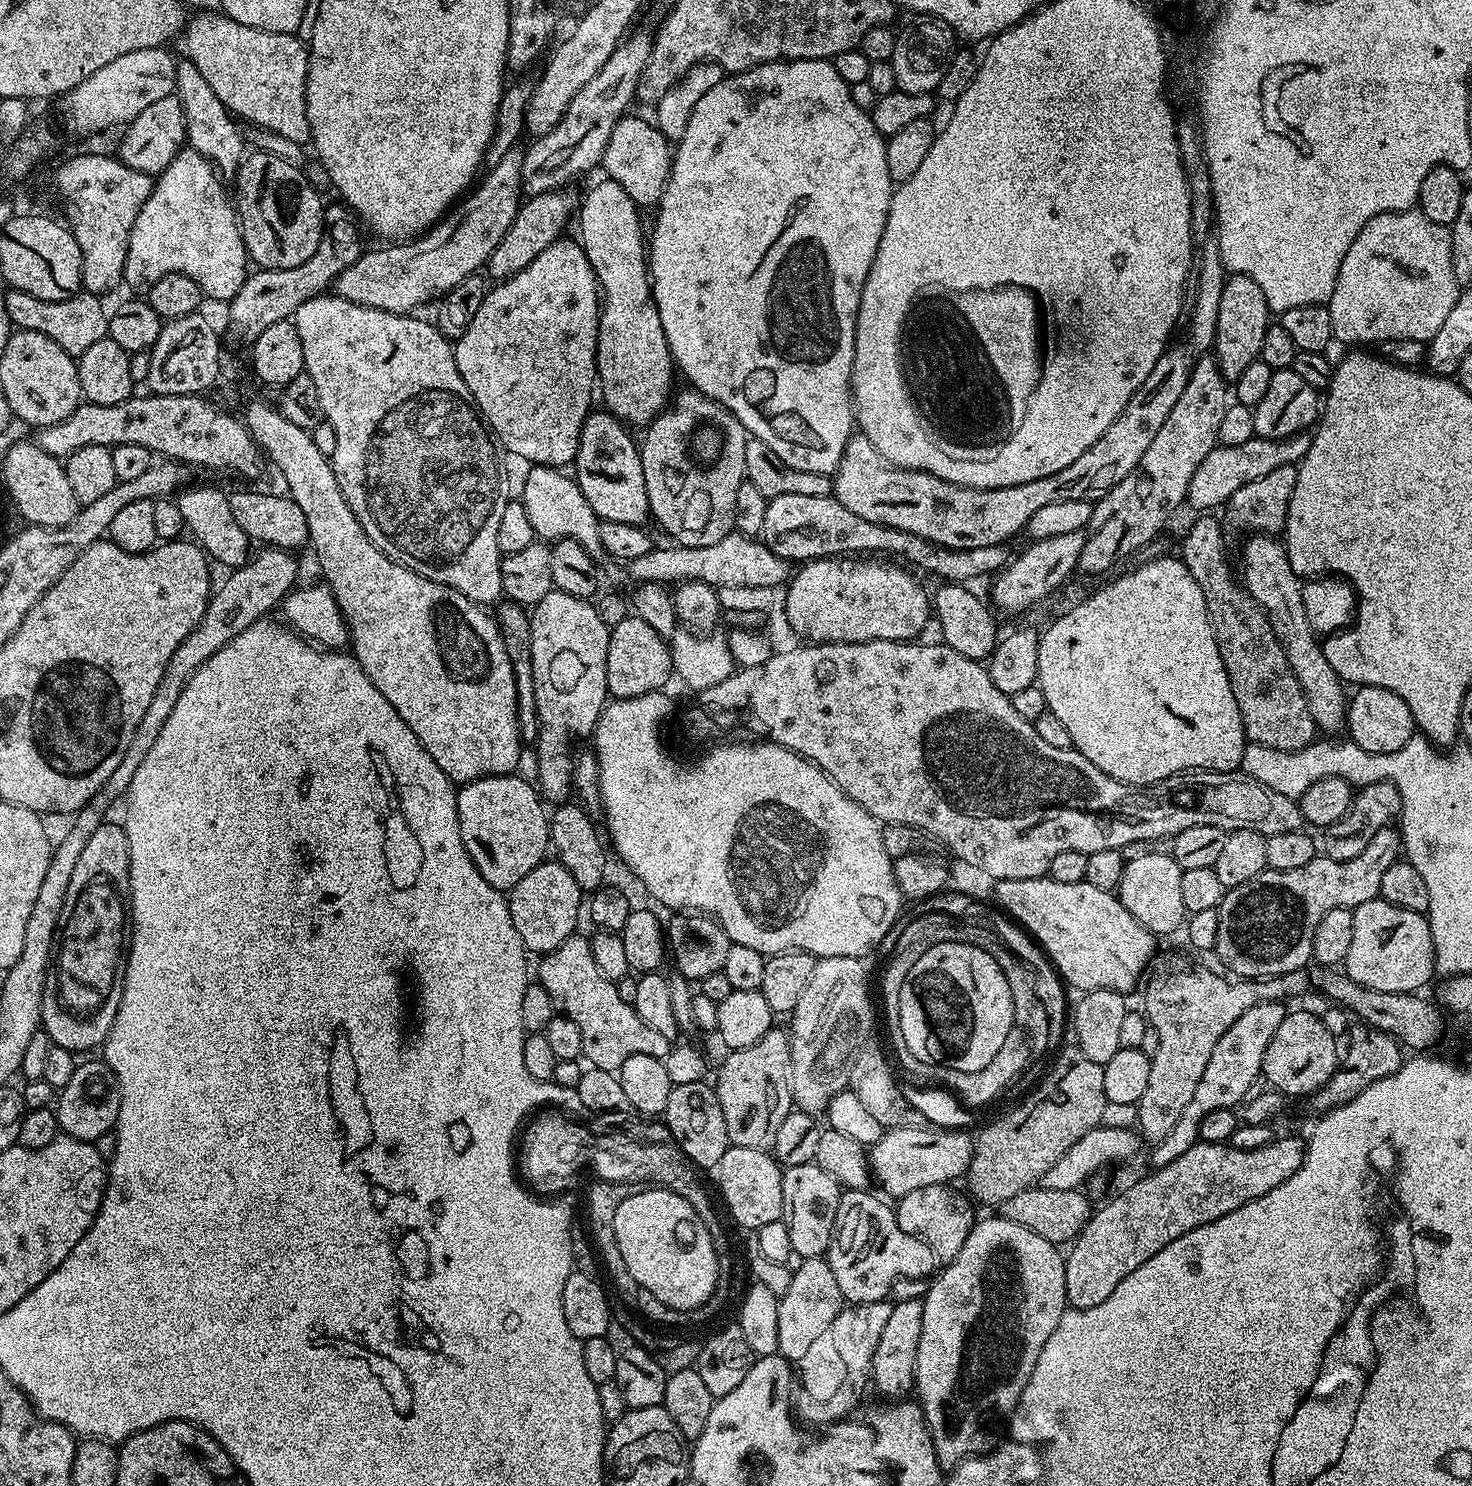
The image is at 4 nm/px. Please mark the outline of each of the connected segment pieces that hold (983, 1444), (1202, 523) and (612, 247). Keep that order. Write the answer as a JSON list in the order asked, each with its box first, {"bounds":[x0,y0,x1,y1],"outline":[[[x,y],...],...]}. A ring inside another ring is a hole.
[{"bounds":[914,1214,1069,1470],"outline":[[[993,1214],[989,1220],[980,1218],[975,1221],[962,1250],[954,1259],[945,1263],[929,1283],[928,1292],[922,1297],[922,1332],[918,1339],[914,1396],[920,1409],[924,1411],[924,1421],[934,1442],[941,1469],[951,1470],[963,1460],[969,1460],[972,1456],[983,1456],[985,1452],[996,1447],[998,1440],[995,1436],[1000,1423],[1004,1419],[1005,1423],[1015,1413],[1022,1398],[1022,1390],[1026,1390],[1026,1382],[1030,1382],[1030,1374],[1034,1374],[1034,1362],[1038,1362],[1038,1354],[1042,1354],[1042,1346],[1046,1346],[1046,1338],[1054,1334],[1054,1326],[1058,1326],[1062,1314],[1069,1307],[1064,1261],[1065,1257],[1057,1245],[1046,1242],[1046,1238],[1038,1238],[1034,1230],[1026,1230],[1026,1226],[1018,1226],[1018,1222],[1010,1222],[1004,1216]]]},{"bounds":[1179,514,1317,752],"outline":[[[1200,514],[1188,528],[1184,541],[1180,544],[1179,559],[1184,561],[1186,570],[1194,574],[1194,582],[1202,586],[1202,598],[1206,598],[1206,610],[1214,630],[1214,638],[1218,642],[1218,654],[1222,654],[1222,666],[1226,666],[1226,674],[1230,678],[1230,686],[1234,690],[1234,702],[1238,702],[1238,710],[1242,714],[1244,735],[1251,743],[1270,746],[1274,750],[1290,750],[1297,752],[1317,739],[1316,722],[1304,697],[1302,686],[1274,634],[1268,615],[1254,602],[1254,598],[1244,588],[1239,579],[1232,580],[1232,568],[1228,565],[1228,556],[1224,553],[1224,536],[1220,533],[1220,524],[1215,515]]]},{"bounds":[578,178,674,426],"outline":[[[601,178],[583,194],[578,207],[578,243],[590,258],[602,293],[596,343],[598,396],[604,399],[603,407],[628,426],[651,424],[668,407],[674,392],[674,361],[652,297],[646,228],[640,225],[639,214],[630,194],[607,178]]]}]

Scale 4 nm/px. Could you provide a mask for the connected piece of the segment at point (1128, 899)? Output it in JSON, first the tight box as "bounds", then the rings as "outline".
{"bounds":[1118,850,1186,937],"outline":[[[1154,850],[1150,854],[1132,856],[1122,870],[1122,882],[1118,889],[1122,906],[1157,937],[1181,931],[1186,920],[1182,906],[1182,869],[1167,851]]]}

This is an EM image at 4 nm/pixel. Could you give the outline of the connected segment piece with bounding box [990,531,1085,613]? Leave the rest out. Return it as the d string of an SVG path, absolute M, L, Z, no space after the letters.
M1085 533L1061 534L1045 540L1032 540L1025 552L1017 551L1011 561L991 577L992 600L1001 613L1024 612L1044 600L1068 575L1077 571L1084 545Z

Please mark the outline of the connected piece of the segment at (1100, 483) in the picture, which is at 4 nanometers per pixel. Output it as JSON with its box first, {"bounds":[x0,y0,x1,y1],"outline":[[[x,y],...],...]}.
{"bounds":[832,347,1193,551],"outline":[[[1183,347],[1174,348],[1165,351],[1158,362],[1154,362],[1154,370],[1146,374],[1146,382],[1130,402],[1126,402],[1122,414],[1118,414],[1106,434],[1102,434],[1102,438],[1098,438],[1082,458],[1066,466],[1066,470],[1058,470],[1058,474],[1034,478],[1034,482],[1022,482],[1022,486],[971,488],[946,482],[928,472],[895,468],[882,453],[874,450],[865,436],[853,434],[834,473],[832,490],[836,500],[842,502],[846,510],[858,514],[858,518],[866,518],[866,522],[906,530],[944,548],[966,551],[972,547],[1009,542],[1012,536],[1025,531],[1030,518],[1042,507],[1074,499],[1101,500],[1109,490],[1118,486],[1118,482],[1122,482],[1122,478],[1126,478],[1126,474],[1140,465],[1142,454],[1146,454],[1158,429],[1166,423],[1170,410],[1174,410],[1192,372],[1193,357]]]}

